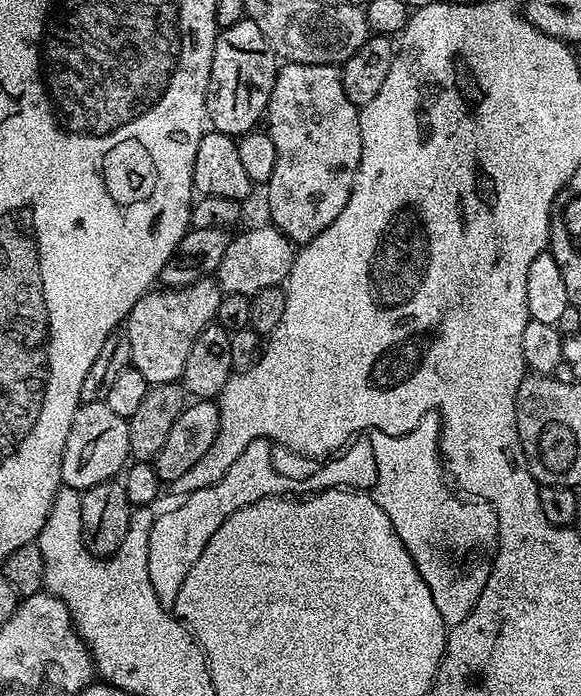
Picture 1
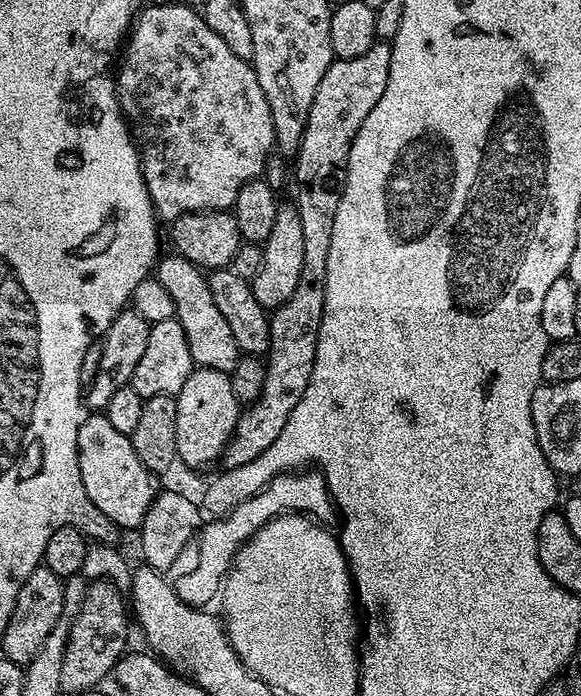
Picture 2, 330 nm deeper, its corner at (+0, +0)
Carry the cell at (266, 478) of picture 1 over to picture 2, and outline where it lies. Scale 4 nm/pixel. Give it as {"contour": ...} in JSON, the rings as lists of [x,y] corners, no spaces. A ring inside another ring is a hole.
{"contour":[[[293,470],[274,477],[261,492],[254,494],[238,505],[227,515],[212,518],[205,523],[198,533],[200,549],[196,552],[196,565],[185,576],[174,580],[176,593],[192,608],[209,607],[212,599],[221,595],[224,582],[228,579],[228,572],[232,563],[240,552],[240,547],[246,543],[262,526],[279,516],[289,514],[303,514],[317,522],[328,522],[332,515],[337,515],[338,509],[332,498],[332,491],[324,491],[323,472],[319,470]]]}

